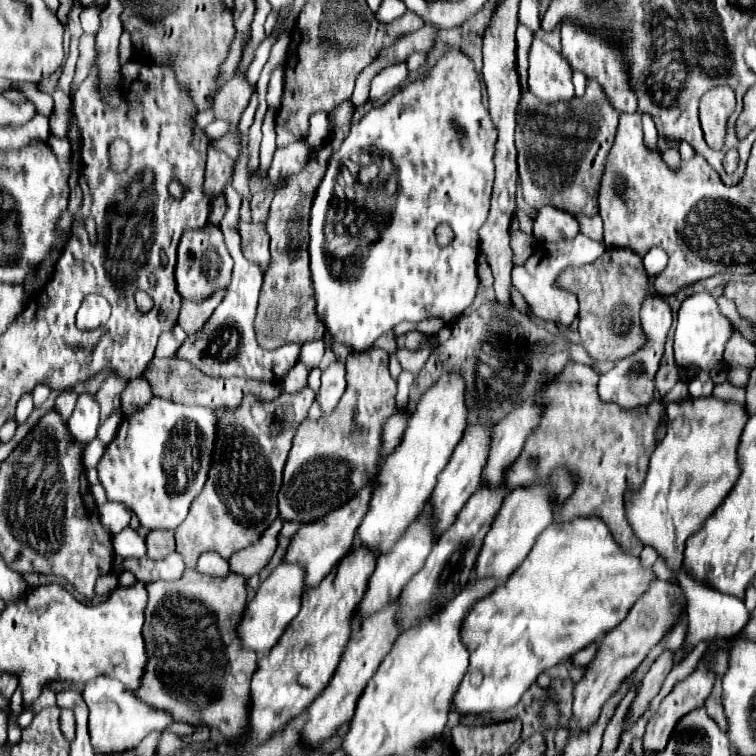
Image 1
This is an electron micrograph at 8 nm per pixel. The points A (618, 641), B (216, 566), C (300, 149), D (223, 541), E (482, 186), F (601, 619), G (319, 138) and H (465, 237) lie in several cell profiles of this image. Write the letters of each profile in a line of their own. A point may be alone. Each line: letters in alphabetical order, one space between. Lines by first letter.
A
B
C
D
E H
F
G

